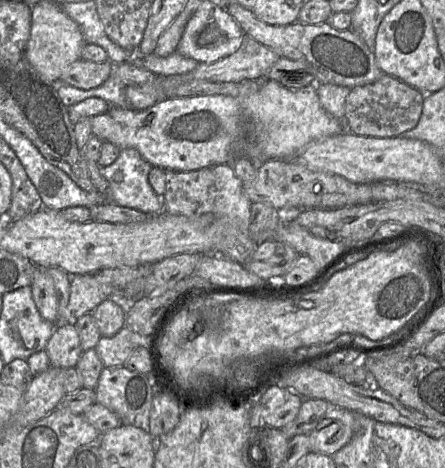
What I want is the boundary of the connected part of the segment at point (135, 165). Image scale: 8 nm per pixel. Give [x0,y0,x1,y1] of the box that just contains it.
[100,149,163,215]

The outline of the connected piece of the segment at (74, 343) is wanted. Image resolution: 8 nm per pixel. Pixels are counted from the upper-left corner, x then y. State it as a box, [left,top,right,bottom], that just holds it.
[45,322,83,367]

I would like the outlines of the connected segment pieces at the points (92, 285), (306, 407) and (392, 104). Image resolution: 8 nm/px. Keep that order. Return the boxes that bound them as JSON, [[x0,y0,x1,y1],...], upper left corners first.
[[68,274,106,320],[281,399,331,439],[345,75,423,138]]

